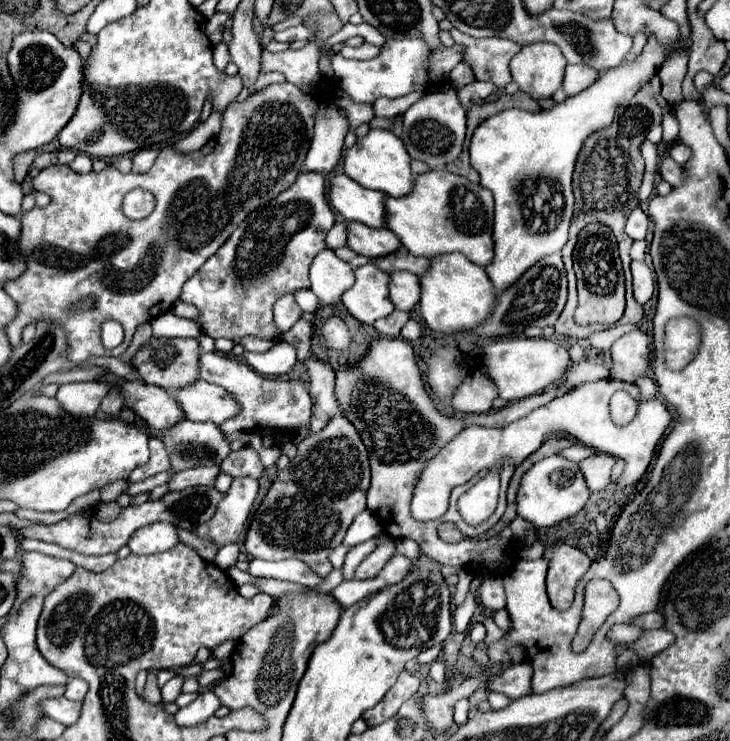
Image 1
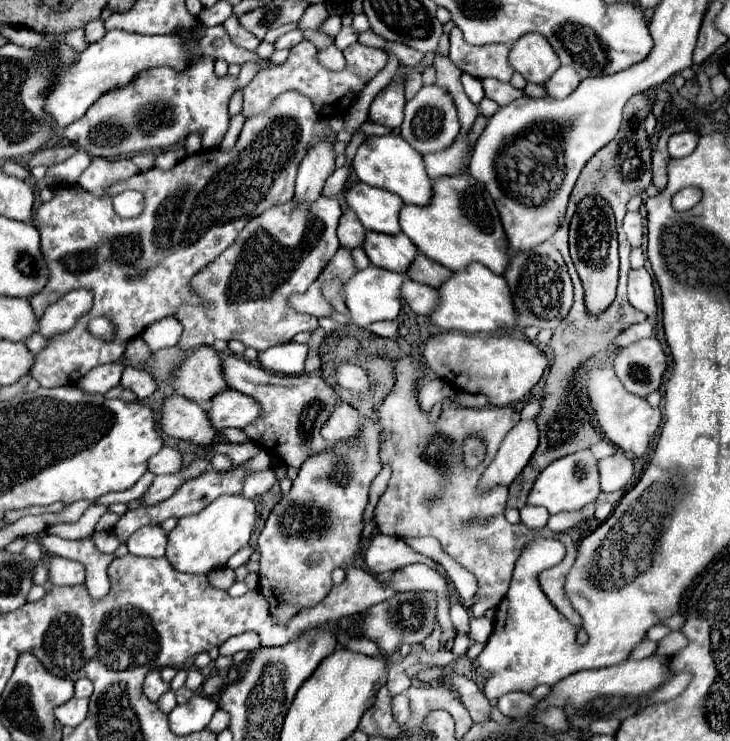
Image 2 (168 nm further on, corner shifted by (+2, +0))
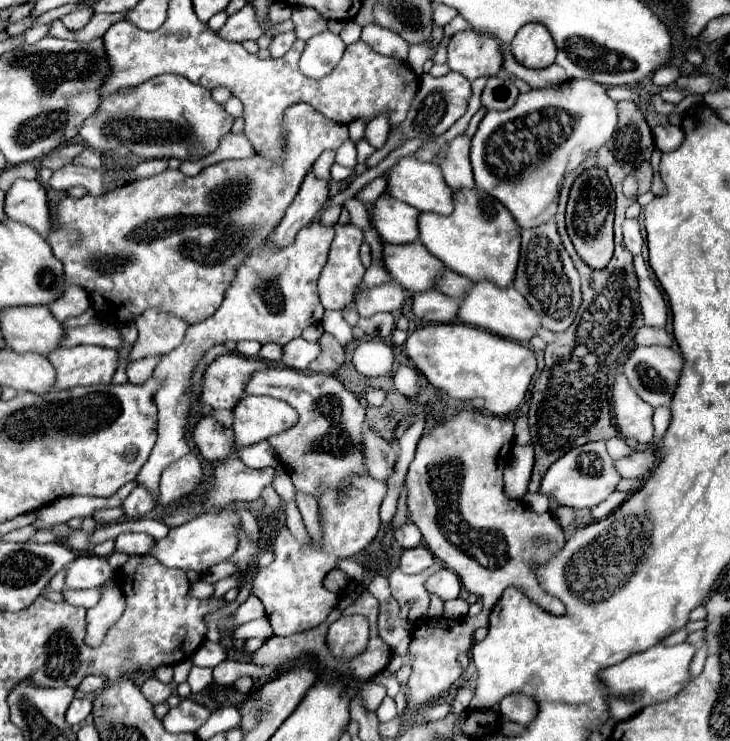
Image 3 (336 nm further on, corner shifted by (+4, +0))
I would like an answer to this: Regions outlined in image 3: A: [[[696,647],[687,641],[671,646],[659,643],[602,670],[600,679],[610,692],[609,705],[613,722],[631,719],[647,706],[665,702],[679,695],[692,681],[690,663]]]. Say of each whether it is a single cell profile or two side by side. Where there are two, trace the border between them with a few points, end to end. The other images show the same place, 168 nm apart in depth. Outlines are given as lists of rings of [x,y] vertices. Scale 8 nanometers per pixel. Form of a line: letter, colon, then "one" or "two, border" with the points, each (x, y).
A: one

